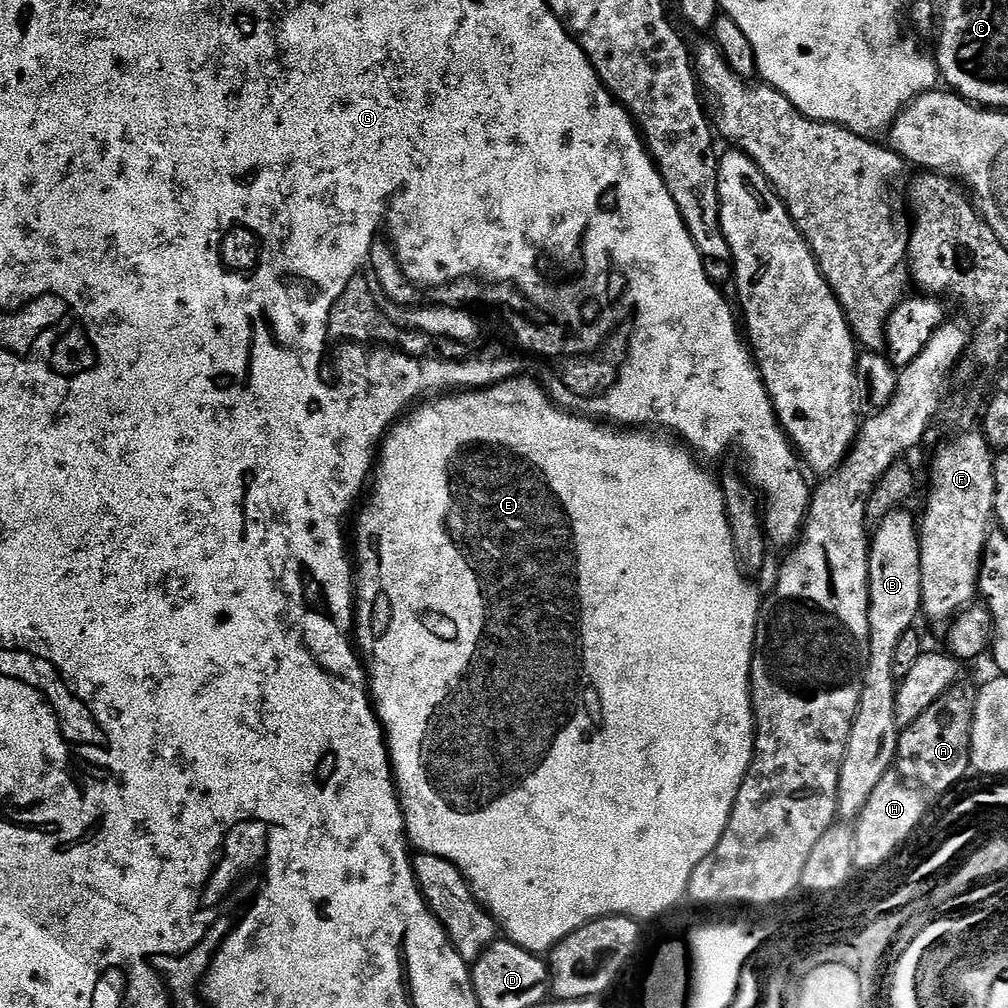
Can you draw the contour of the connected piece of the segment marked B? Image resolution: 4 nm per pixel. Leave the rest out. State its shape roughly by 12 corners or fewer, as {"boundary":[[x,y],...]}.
{"boundary":[[897,510],[868,549],[870,654],[840,771],[852,822],[896,759],[894,650],[917,623],[920,534]]}

